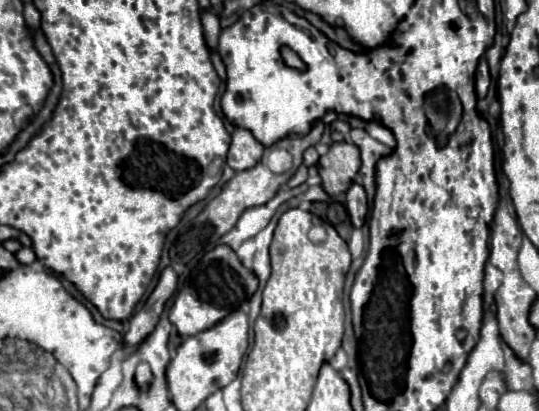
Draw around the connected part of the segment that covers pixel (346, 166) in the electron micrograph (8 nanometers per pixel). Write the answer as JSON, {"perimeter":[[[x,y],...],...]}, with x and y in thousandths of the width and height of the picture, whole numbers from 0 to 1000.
{"perimeter":[[[644,345],[614,350],[610,370],[592,384],[588,409],[599,438],[599,462],[610,477],[625,477],[640,467],[666,414],[666,360]]]}

